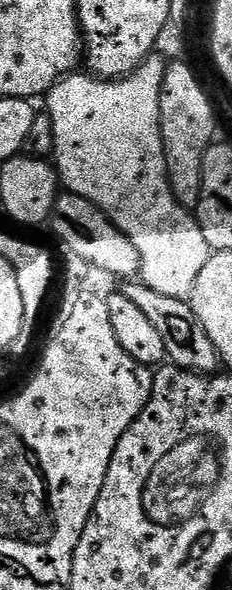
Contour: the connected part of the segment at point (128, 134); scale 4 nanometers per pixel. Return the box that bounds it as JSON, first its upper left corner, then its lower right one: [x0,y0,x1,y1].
[45,51,213,299]

